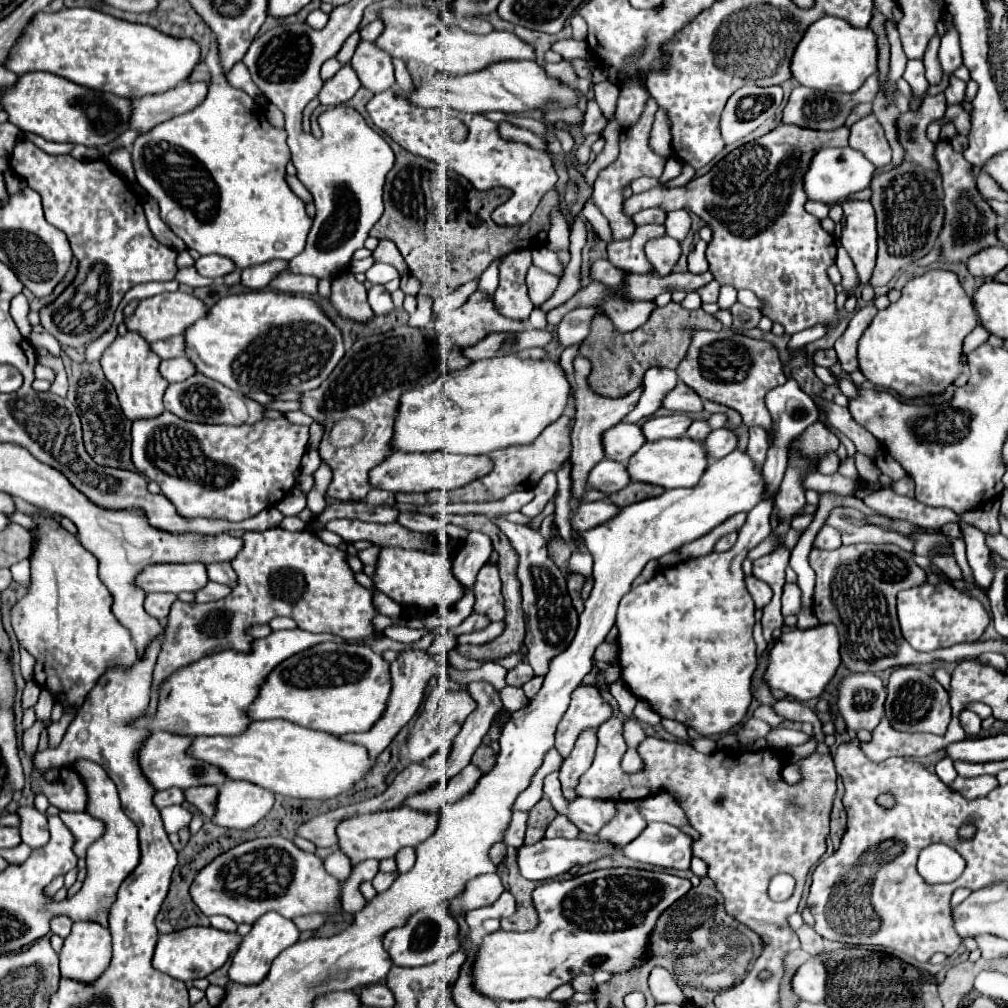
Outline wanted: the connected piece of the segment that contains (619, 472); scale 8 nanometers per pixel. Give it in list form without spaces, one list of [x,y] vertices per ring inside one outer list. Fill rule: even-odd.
[[[601,460],[593,472],[589,474],[589,484],[595,490],[613,494],[617,490],[623,490],[631,482],[631,476],[627,472],[627,466],[615,460]]]

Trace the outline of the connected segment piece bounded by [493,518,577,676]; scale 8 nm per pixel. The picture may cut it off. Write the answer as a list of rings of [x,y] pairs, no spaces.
[[[493,518],[493,522],[505,532],[511,540],[513,548],[519,554],[519,568],[517,576],[521,580],[521,594],[523,594],[523,612],[527,624],[525,644],[529,648],[529,664],[535,670],[535,676],[545,676],[549,670],[549,660],[561,654],[577,632],[577,612],[573,610],[571,598],[565,588],[565,574],[557,568],[557,564],[547,554],[545,538],[523,524],[507,522],[505,518]]]

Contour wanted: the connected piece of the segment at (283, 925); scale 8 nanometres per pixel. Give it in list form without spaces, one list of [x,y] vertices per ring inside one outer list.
[[[263,914],[251,928],[251,932],[243,938],[239,950],[233,956],[231,968],[229,968],[229,978],[241,984],[259,984],[261,978],[269,974],[271,962],[289,946],[293,946],[299,940],[299,930],[295,924],[287,918],[281,918],[281,914]]]

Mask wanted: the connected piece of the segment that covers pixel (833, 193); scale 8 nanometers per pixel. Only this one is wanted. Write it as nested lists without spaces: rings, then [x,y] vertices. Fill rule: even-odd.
[[[845,146],[845,148],[821,148],[811,158],[809,170],[803,176],[803,188],[805,188],[805,194],[807,194],[809,200],[829,204],[829,202],[847,198],[849,194],[855,194],[855,192],[867,188],[871,184],[873,170],[875,170],[875,166],[861,152],[853,150],[851,146]]]

